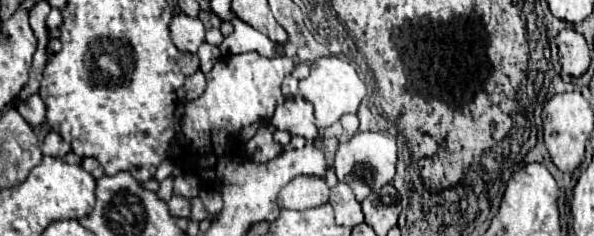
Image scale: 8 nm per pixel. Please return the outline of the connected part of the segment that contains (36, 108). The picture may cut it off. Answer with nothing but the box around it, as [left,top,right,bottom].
[19,94,45,126]

